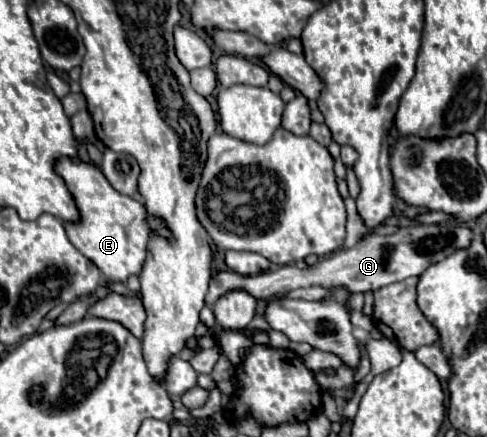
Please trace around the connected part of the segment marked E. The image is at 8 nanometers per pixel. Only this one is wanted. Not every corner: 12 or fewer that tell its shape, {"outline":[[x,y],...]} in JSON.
{"outline":[[55,161],[77,211],[71,243],[109,281],[139,275],[159,219],[101,169]]}

